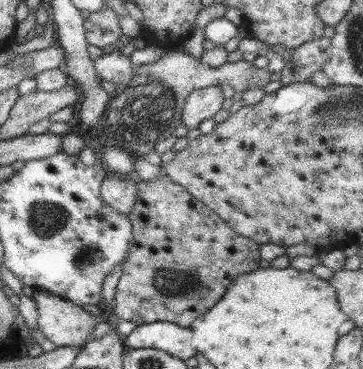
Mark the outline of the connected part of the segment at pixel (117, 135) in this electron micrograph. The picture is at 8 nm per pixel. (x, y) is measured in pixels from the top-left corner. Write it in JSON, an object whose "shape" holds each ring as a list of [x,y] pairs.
{"shape":[[[166,51],[158,60],[134,65],[134,76],[128,83],[115,86],[114,96],[99,118],[101,138],[121,152],[144,157],[154,151],[154,146],[170,136],[186,136],[189,128],[182,123],[182,113],[187,98],[195,90],[228,84],[235,92],[244,92],[265,87],[272,81],[267,69],[254,67],[244,59],[224,63],[219,68],[210,68],[185,51]]]}

